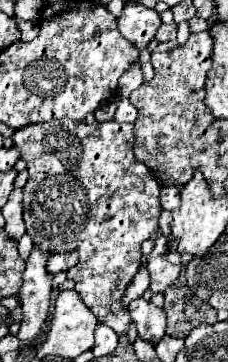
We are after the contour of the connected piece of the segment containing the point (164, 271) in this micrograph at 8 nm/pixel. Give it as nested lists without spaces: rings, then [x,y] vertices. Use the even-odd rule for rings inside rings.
[[[160,237],[152,253],[148,255],[148,273],[150,273],[150,291],[164,293],[170,285],[176,283],[180,275],[180,255],[176,251],[176,239]]]

